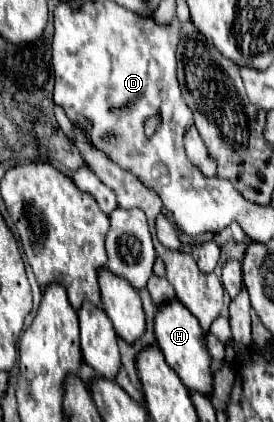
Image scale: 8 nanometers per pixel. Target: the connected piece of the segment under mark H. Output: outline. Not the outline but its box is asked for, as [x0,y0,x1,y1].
[155,300,213,396]

